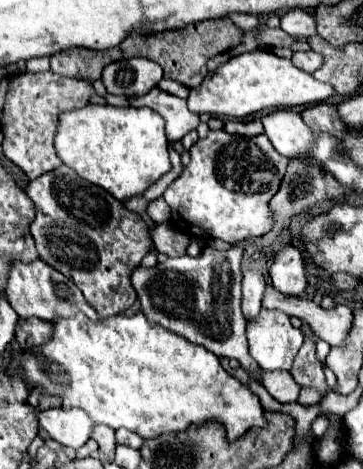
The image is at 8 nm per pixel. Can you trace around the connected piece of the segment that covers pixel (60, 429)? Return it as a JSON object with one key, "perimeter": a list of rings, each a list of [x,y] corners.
{"perimeter":[[[52,408],[52,410],[38,410],[36,416],[40,428],[44,428],[52,440],[74,450],[78,450],[88,442],[94,424],[84,410],[66,412],[62,408]]]}

